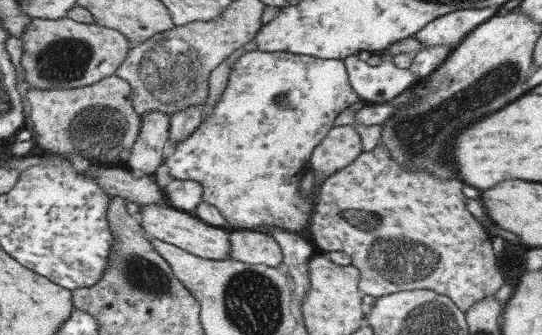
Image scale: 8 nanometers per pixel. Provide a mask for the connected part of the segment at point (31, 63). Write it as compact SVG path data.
M66 17L58 20L32 18L19 37L22 42L20 65L23 69L23 87L29 85L31 89L39 91L75 89L97 83L114 74L131 47L129 41L116 30L94 23L79 24Z

